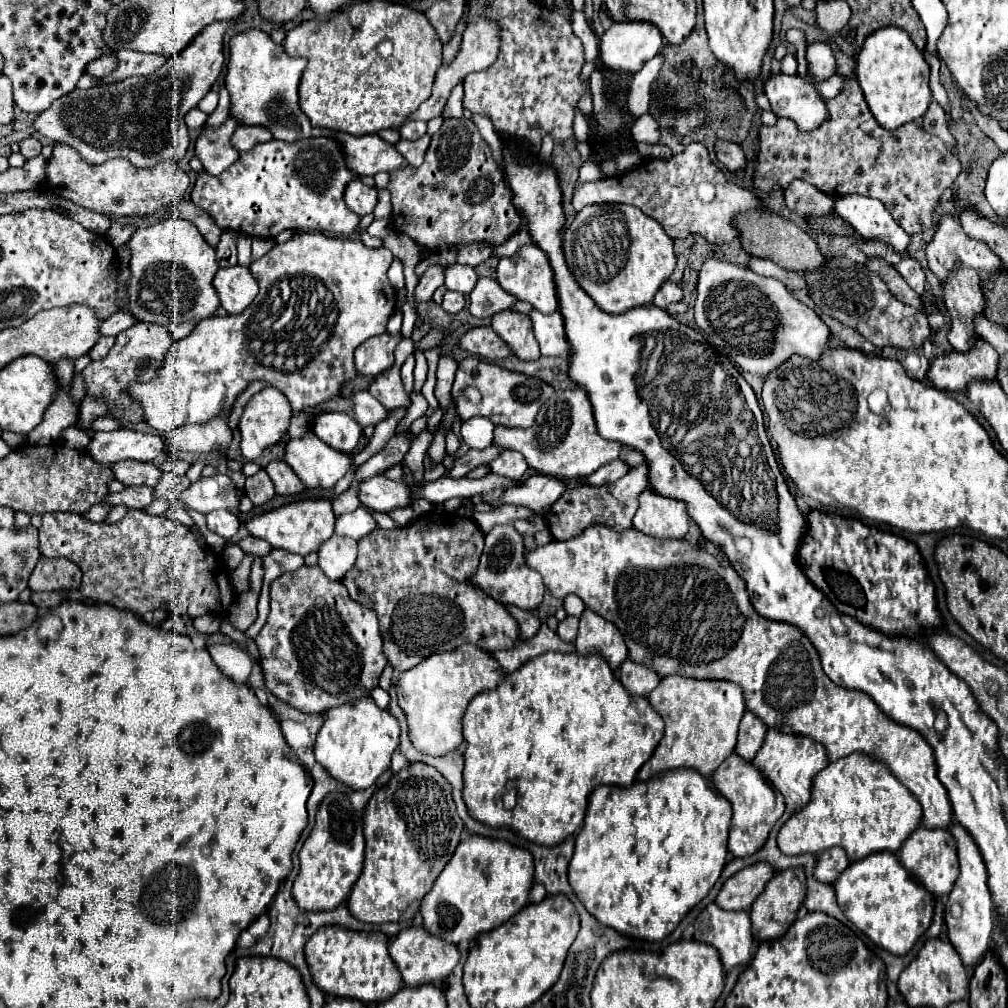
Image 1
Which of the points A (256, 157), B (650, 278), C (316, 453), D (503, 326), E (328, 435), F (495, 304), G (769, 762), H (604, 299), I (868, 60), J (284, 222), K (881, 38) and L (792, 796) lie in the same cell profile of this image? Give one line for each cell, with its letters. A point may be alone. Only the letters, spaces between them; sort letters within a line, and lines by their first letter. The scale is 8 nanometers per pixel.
A J
B H
C
D
E
F
G L
I K

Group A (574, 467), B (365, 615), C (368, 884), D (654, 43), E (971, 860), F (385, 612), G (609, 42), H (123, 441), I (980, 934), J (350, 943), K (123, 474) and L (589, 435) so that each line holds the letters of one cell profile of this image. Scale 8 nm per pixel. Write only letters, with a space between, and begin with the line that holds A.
A L
B
C
D G
E I
F
H
J
K

